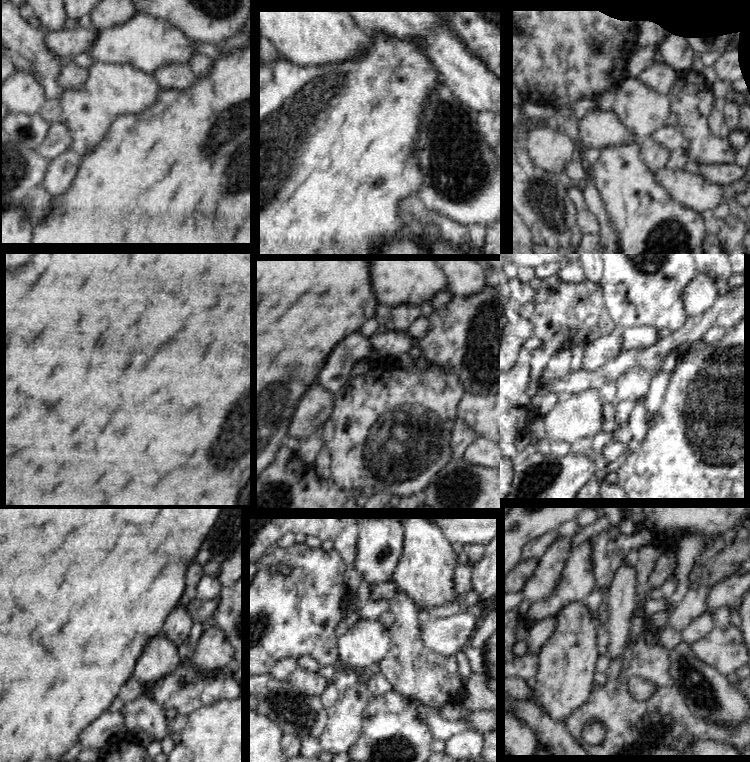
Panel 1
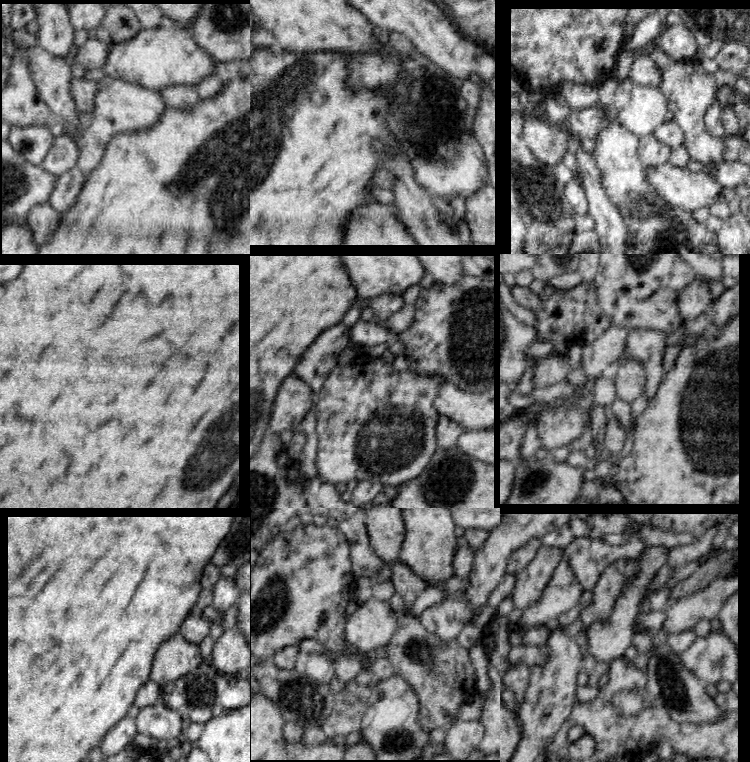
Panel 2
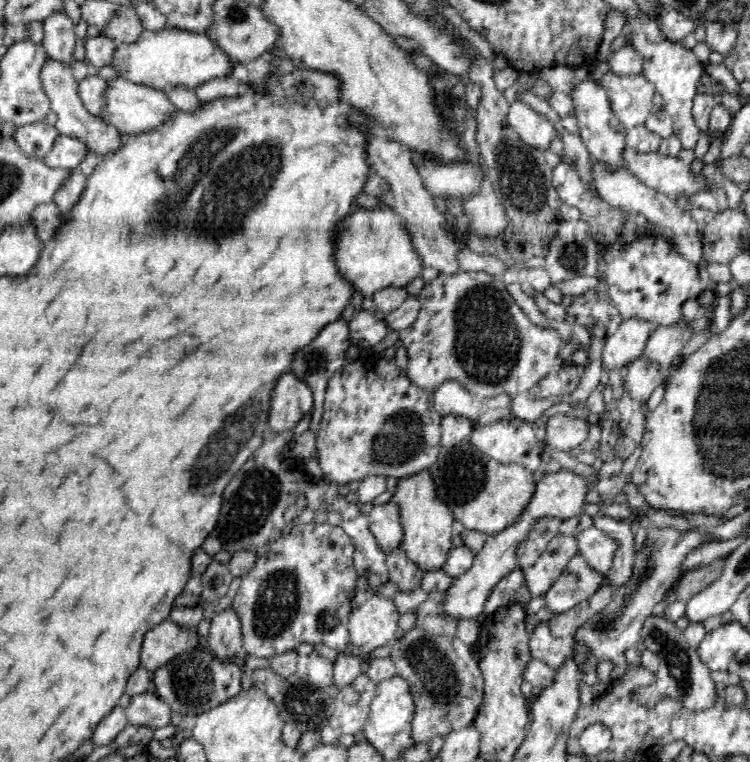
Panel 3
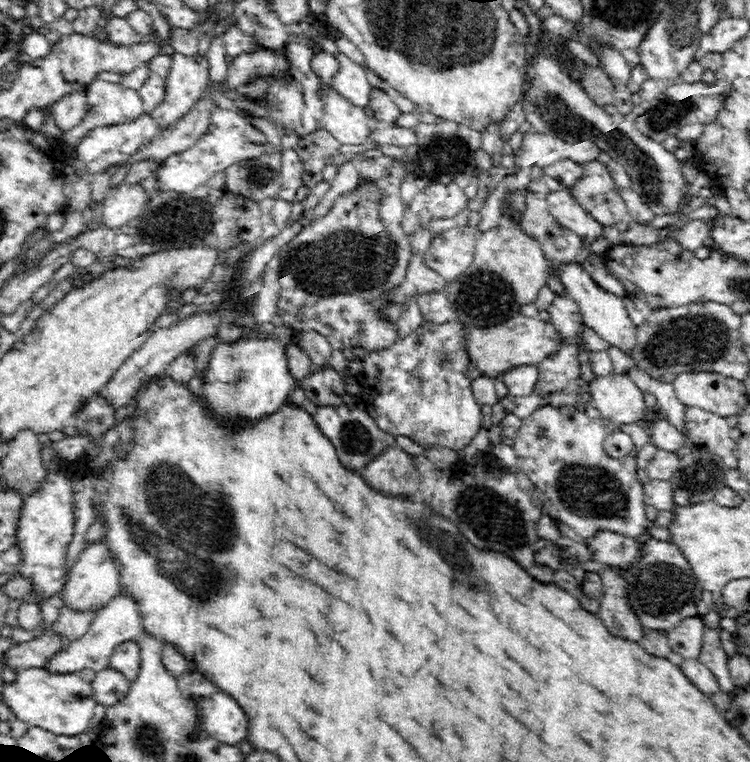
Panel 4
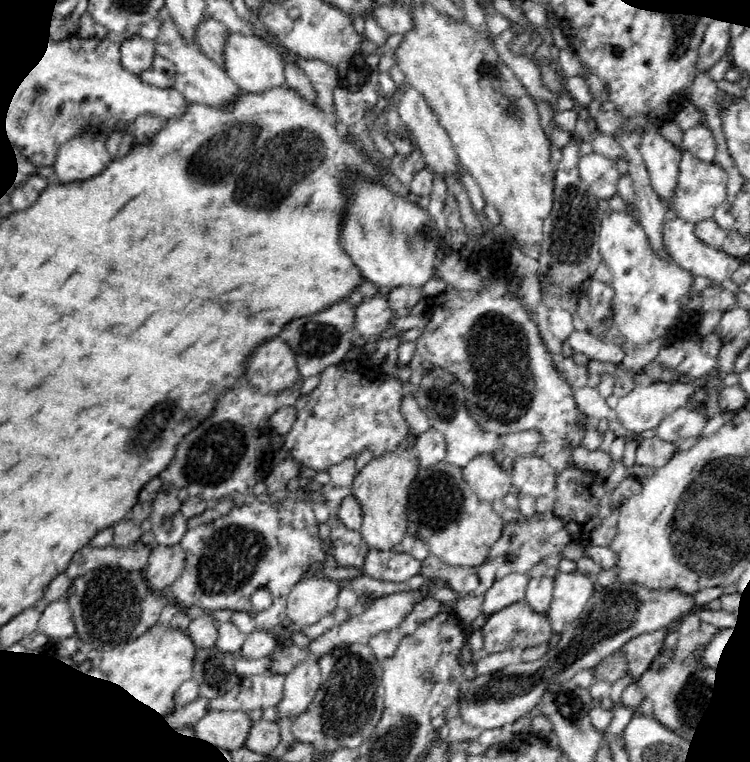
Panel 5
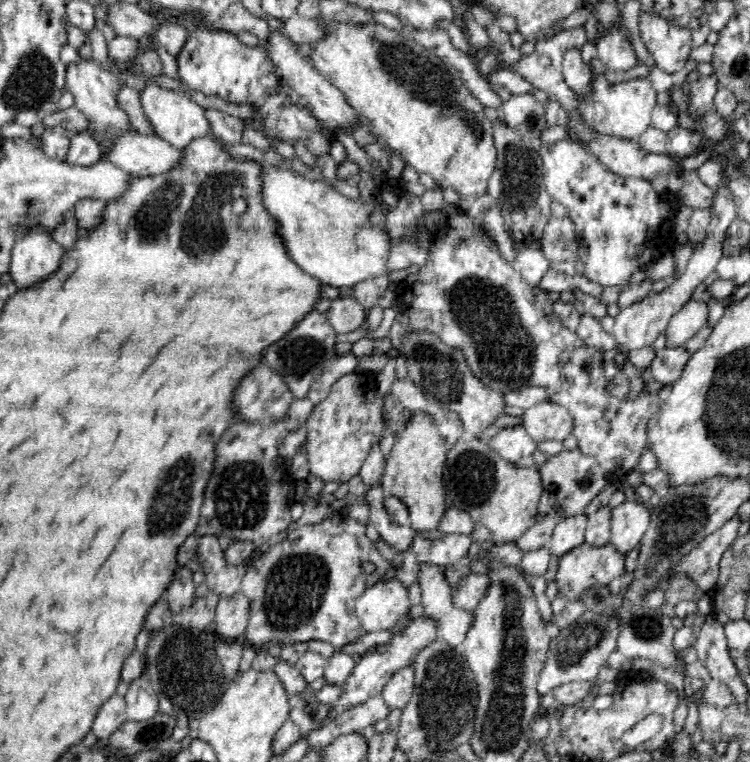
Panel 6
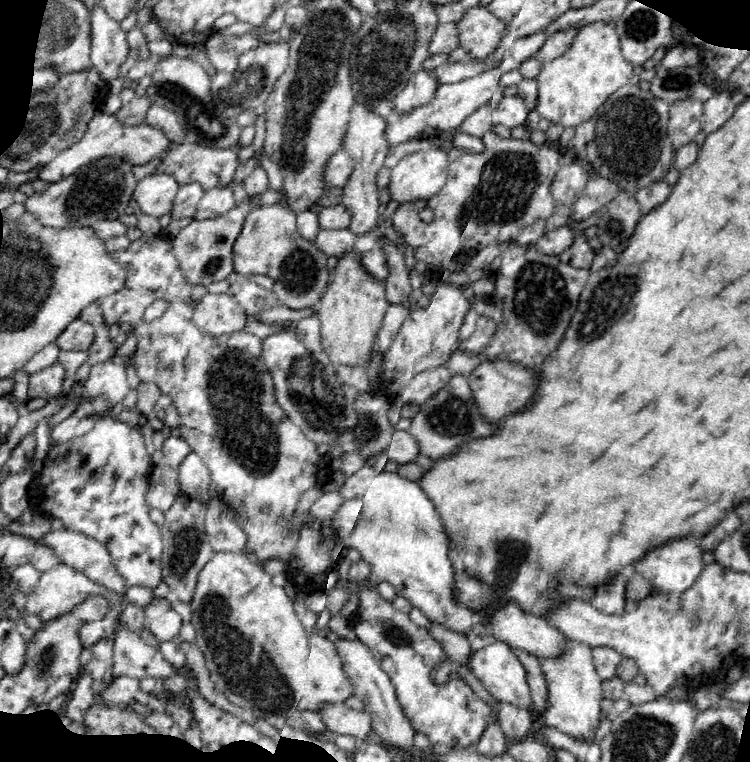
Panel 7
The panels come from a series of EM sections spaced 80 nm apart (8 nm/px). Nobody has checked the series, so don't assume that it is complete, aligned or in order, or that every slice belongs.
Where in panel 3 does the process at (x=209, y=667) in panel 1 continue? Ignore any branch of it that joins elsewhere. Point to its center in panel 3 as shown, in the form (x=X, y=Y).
(x=224, y=640)

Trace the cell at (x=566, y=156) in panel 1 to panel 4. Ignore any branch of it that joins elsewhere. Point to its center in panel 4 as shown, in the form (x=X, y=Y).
(x=124, y=202)

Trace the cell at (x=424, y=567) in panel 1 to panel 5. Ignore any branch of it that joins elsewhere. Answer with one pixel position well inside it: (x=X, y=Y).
(x=382, y=487)

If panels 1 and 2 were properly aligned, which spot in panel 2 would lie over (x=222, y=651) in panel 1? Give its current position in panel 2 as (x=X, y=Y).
(x=240, y=659)

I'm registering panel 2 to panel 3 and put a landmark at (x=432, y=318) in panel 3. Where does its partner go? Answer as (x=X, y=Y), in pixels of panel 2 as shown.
(x=425, y=319)

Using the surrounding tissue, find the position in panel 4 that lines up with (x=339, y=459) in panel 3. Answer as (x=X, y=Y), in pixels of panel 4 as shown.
(x=456, y=421)

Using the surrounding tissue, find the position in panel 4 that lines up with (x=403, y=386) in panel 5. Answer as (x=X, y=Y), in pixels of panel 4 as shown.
(x=382, y=350)

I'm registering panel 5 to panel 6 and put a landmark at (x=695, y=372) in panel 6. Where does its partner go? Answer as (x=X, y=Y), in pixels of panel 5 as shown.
(x=683, y=468)

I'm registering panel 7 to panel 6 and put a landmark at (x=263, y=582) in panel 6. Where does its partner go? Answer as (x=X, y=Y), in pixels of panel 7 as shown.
(x=535, y=202)

